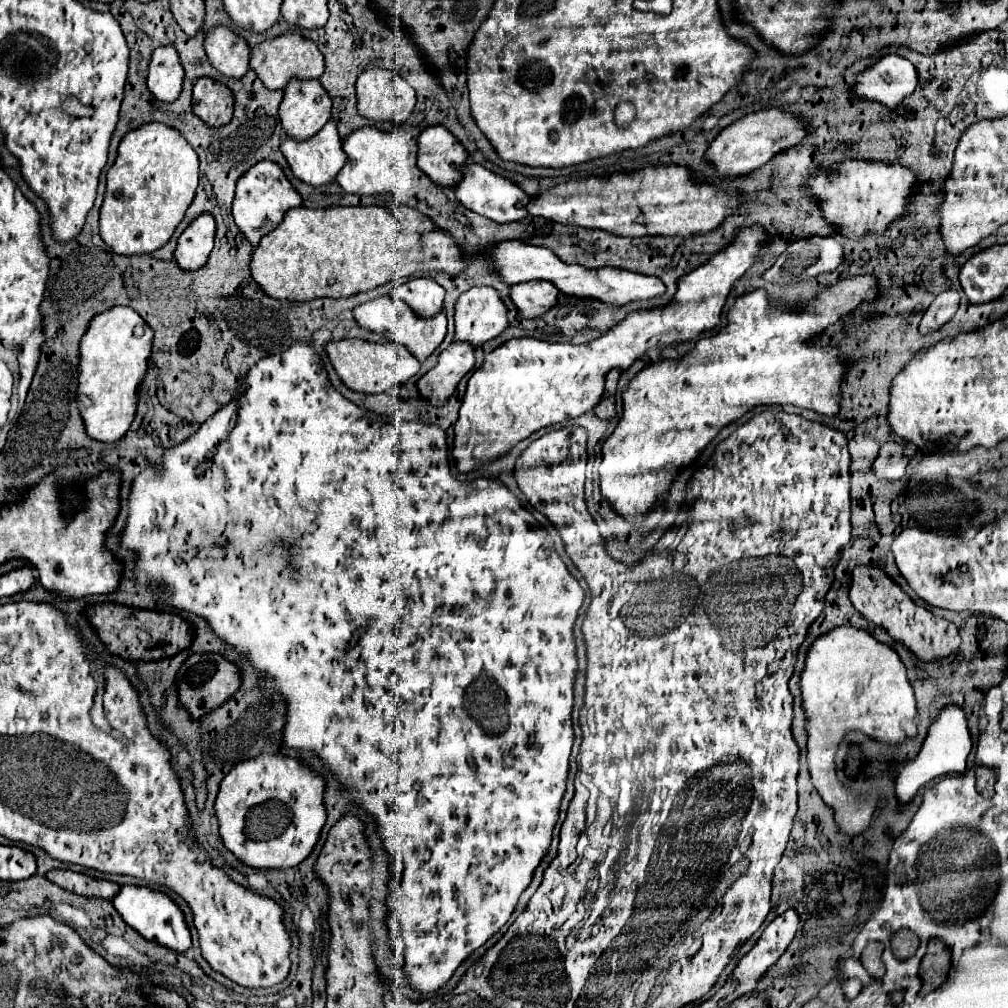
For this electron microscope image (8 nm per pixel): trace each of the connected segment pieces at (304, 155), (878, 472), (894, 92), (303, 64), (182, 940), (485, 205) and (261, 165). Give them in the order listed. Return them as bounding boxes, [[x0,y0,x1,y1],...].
[[279,121,345,187],[871,443,909,479],[853,55,917,107],[251,33,325,89],[113,885,191,953],[453,163,529,223],[233,159,301,247]]

